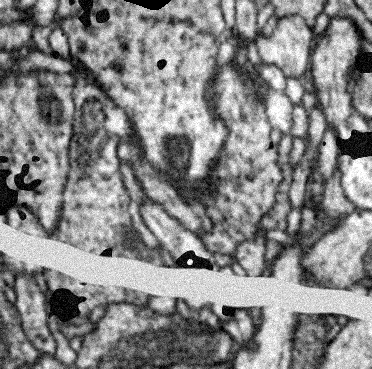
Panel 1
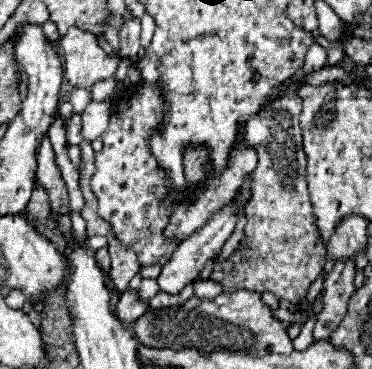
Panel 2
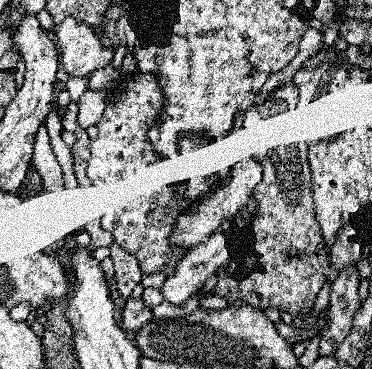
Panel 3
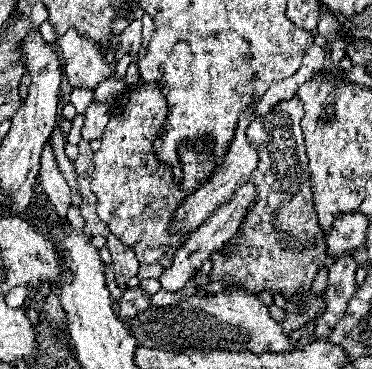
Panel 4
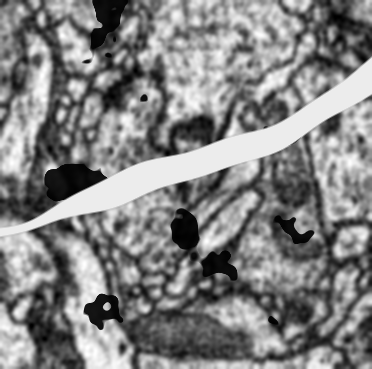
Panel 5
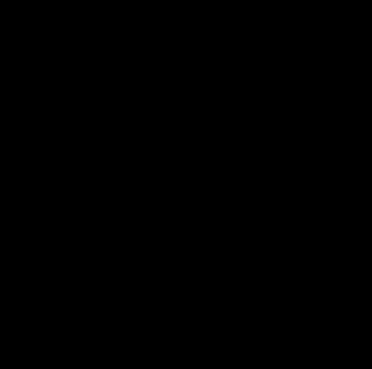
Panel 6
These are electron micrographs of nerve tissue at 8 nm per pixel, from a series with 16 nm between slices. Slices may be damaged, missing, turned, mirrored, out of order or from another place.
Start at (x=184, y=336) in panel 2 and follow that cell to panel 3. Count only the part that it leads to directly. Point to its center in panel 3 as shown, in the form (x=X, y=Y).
(x=240, y=336)

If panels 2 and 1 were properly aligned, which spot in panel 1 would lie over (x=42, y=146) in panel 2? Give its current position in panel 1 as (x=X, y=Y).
(x=330, y=140)

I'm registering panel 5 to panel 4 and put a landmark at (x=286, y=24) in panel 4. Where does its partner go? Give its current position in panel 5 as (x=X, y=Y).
(x=281, y=12)

